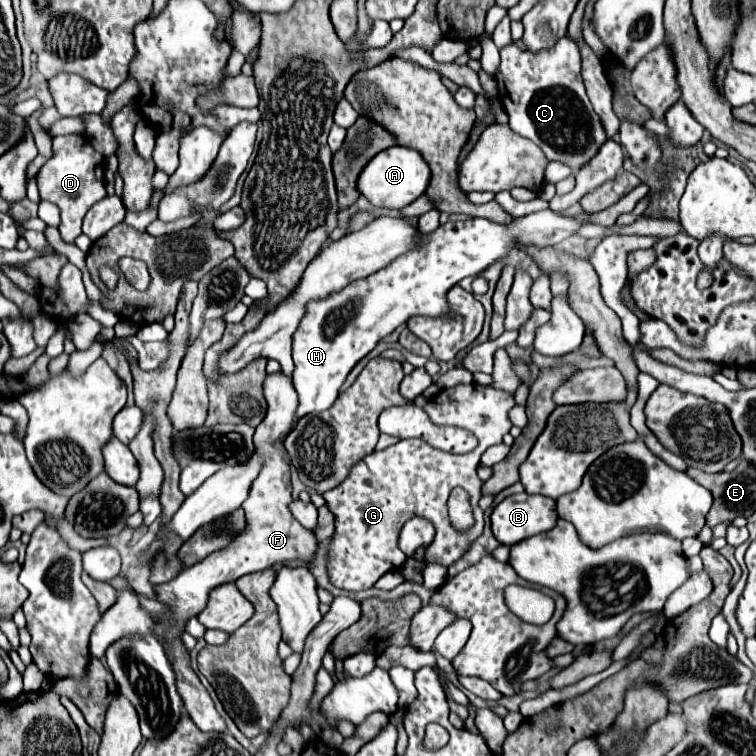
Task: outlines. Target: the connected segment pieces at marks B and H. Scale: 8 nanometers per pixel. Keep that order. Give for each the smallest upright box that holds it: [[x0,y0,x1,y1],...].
[[492,494,558,546],[294,208,582,420]]

